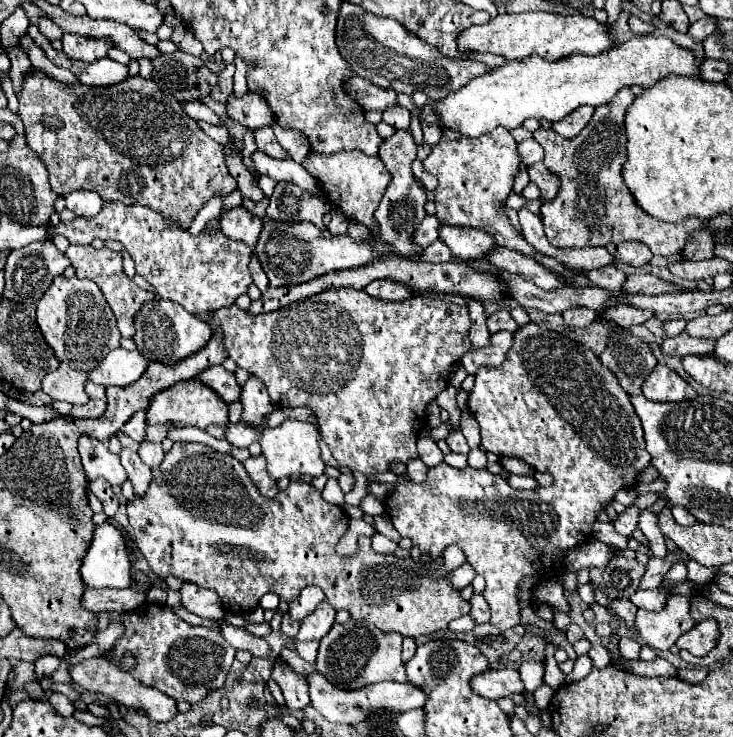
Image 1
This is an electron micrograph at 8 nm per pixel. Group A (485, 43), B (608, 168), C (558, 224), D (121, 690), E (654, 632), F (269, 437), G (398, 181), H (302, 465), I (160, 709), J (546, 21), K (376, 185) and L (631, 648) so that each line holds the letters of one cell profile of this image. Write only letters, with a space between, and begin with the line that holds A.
A J
B C
D I
E
F H
G
K
L

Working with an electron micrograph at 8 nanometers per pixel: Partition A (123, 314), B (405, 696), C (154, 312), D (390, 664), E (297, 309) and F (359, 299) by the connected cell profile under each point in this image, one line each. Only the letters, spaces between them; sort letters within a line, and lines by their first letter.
A
B
C
D
E F

